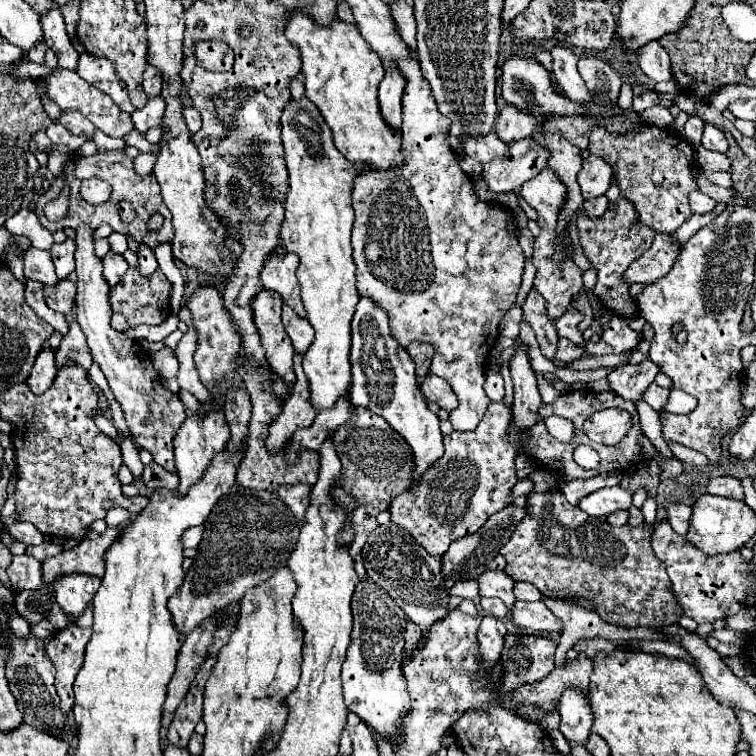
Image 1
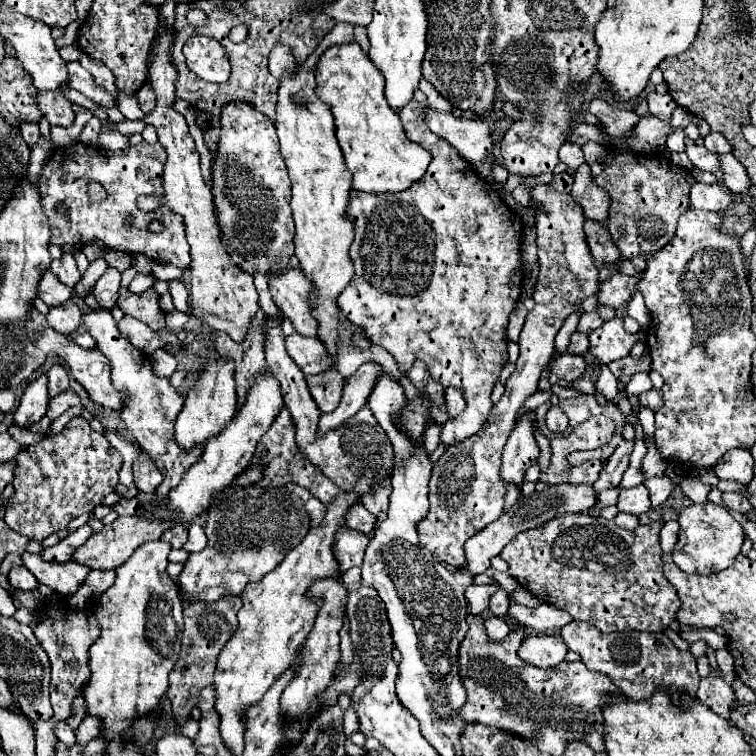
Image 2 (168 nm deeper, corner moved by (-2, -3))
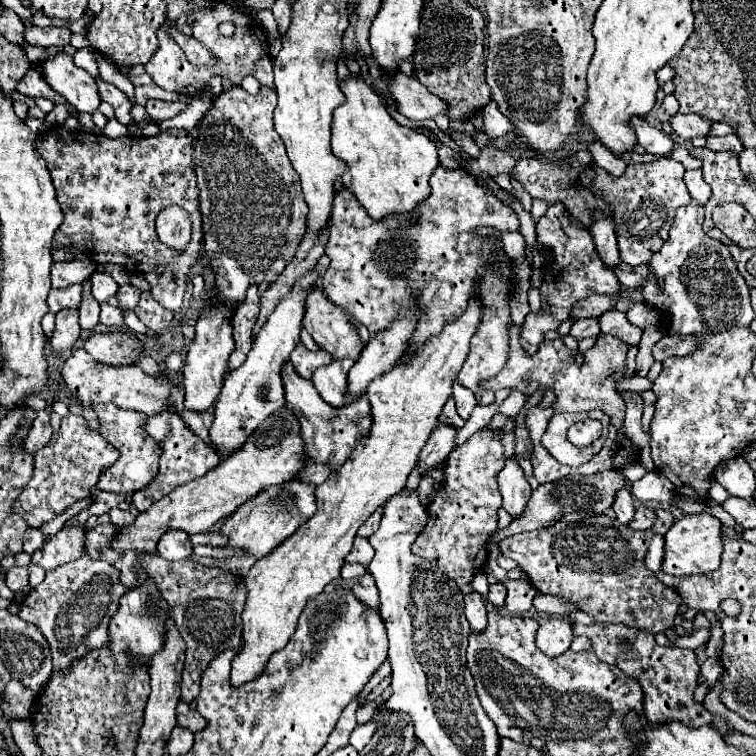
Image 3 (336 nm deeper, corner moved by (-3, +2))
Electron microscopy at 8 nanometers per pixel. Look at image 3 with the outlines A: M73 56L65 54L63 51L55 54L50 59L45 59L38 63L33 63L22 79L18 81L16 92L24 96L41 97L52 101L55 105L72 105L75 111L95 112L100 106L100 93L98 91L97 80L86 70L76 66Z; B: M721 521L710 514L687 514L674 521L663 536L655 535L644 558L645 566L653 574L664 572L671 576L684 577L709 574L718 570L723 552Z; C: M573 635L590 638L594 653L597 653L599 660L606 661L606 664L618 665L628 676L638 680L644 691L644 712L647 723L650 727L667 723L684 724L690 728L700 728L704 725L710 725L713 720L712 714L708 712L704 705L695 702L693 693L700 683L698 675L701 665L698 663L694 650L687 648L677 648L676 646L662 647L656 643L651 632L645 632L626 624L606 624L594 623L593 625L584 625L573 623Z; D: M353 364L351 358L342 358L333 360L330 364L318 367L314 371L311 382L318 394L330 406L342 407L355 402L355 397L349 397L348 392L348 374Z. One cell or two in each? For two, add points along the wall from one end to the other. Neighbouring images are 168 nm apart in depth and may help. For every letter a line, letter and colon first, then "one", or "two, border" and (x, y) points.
A: two, border (31, 66), (63, 97), (66, 103)
B: two, border (663, 536), (662, 554), (662, 571)
C: one
D: one

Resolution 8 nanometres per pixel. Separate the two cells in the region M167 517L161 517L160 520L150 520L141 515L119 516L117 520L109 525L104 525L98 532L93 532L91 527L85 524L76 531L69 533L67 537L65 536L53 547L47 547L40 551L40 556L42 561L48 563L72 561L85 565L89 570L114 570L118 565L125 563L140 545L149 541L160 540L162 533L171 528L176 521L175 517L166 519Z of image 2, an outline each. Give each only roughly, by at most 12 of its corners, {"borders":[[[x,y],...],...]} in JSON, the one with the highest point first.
{"borders":[[[119,516],[90,535],[71,561],[114,570],[160,540],[175,517]],[[88,524],[40,551],[42,561],[70,562],[93,533]]]}

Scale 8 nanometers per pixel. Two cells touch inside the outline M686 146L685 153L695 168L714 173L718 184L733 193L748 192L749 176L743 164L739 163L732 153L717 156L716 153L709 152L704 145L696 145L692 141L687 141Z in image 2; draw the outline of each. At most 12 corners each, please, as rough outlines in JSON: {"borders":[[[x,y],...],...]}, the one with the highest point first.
{"borders":[[[687,141],[685,153],[693,166],[714,173],[724,186],[719,157],[704,145]],[[732,153],[718,157],[724,186],[748,192],[750,181]]]}

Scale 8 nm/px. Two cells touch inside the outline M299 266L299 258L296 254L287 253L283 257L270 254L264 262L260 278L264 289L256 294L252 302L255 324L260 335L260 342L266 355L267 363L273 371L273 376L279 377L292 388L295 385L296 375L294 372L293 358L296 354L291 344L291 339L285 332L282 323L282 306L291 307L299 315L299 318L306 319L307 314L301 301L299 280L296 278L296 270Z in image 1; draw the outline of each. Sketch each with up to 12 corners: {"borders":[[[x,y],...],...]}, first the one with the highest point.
{"borders":[[[270,254],[260,278],[299,318],[307,314],[296,278],[299,258]],[[262,289],[252,310],[273,376],[292,388],[296,352],[279,294]]]}

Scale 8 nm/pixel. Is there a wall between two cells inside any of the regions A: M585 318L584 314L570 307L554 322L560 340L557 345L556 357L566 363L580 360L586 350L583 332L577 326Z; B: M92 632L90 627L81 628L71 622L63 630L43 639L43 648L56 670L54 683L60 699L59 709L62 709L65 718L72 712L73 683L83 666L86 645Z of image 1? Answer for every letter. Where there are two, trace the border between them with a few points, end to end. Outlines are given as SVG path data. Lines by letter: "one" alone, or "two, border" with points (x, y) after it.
A: two, border (560, 338), (566, 337), (574, 343), (579, 343), (583, 346)
B: one

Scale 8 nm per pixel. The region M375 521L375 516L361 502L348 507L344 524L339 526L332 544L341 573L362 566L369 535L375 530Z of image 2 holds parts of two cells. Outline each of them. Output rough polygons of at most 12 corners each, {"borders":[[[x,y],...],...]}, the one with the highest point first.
{"borders":[[[361,502],[348,507],[344,525],[365,535],[374,532],[375,516]],[[339,526],[332,550],[341,573],[362,566],[369,535]]]}

